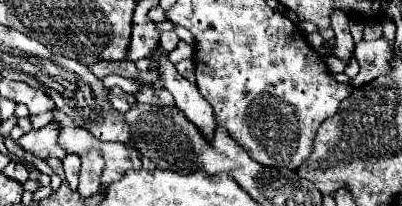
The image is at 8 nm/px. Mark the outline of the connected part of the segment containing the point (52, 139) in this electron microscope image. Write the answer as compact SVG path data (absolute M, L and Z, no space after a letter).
M49 123L41 129L31 129L17 143L25 151L29 151L29 153L33 153L41 159L47 159L47 157L63 159L67 155L67 151L59 145L59 133L61 133L61 125L59 123Z

